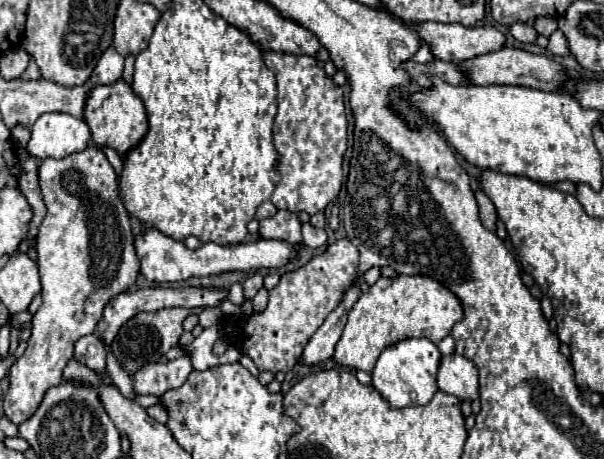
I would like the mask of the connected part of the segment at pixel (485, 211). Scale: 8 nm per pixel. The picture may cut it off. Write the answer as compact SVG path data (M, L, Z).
M475 190L475 200L479 204L479 216L481 216L481 222L487 230L495 232L495 220L497 220L497 214L495 214L495 206L493 202L489 200L489 196L483 192L483 190Z

